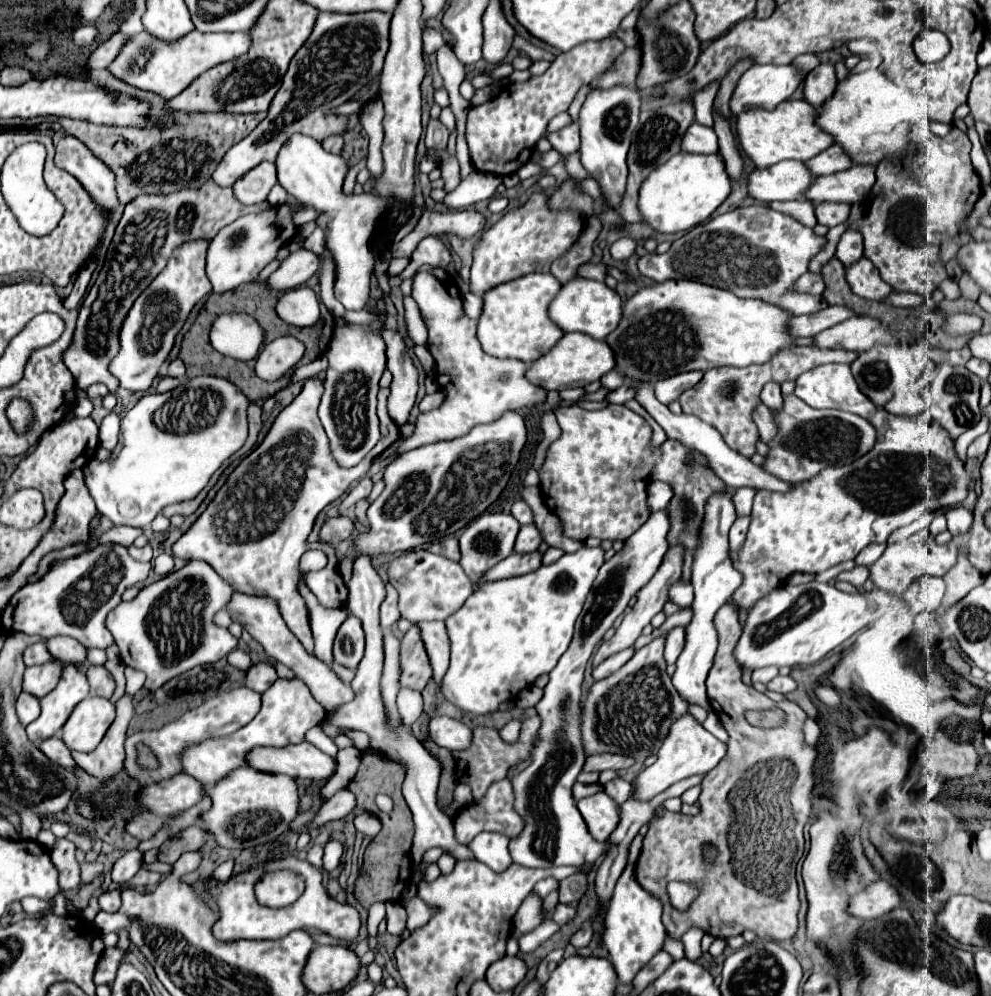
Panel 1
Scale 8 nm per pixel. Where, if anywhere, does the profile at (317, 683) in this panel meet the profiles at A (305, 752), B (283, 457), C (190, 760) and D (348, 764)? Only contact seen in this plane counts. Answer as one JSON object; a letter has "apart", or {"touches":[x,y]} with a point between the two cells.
{"A":"apart","B":{"touches":[280,614]},"C":{"touches":[312,695]},"D":"apart"}

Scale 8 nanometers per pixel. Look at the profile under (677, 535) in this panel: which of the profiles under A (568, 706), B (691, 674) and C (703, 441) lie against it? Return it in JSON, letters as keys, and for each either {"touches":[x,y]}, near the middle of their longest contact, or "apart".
{"A":{"touches":[669,527]},"B":{"touches":[699,528]},"C":{"touches":[717,476]}}

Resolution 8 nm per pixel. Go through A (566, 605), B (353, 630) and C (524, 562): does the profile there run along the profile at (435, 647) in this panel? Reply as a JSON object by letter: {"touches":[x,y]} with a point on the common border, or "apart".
{"A":{"touches":[449,650]},"B":"apart","C":"apart"}

